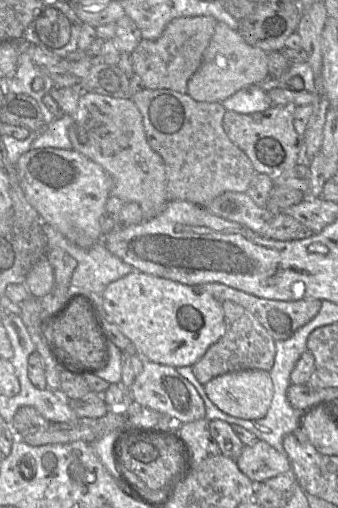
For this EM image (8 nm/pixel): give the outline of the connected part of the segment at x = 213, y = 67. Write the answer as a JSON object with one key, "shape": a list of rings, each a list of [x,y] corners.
{"shape":[[[218,21],[204,51],[202,63],[188,81],[187,94],[200,102],[223,102],[241,88],[259,84],[268,76],[267,52],[249,45],[238,31]]]}

